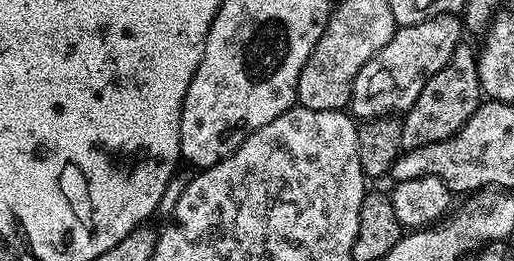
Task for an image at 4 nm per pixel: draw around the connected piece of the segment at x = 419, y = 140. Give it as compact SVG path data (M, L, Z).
M459 44L452 52L448 64L440 68L420 88L420 96L416 96L416 104L406 111L401 119L402 131L400 140L402 141L403 151L414 148L424 148L424 144L436 144L440 140L448 140L476 112L480 105L480 91L478 89L478 60L475 47Z

